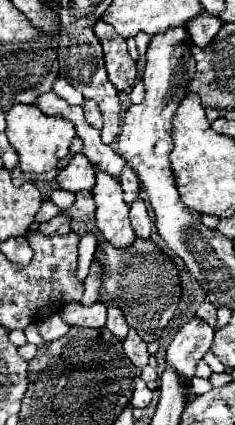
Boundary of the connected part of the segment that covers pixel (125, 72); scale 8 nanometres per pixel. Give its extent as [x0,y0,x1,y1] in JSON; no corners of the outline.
[94,19,136,91]

